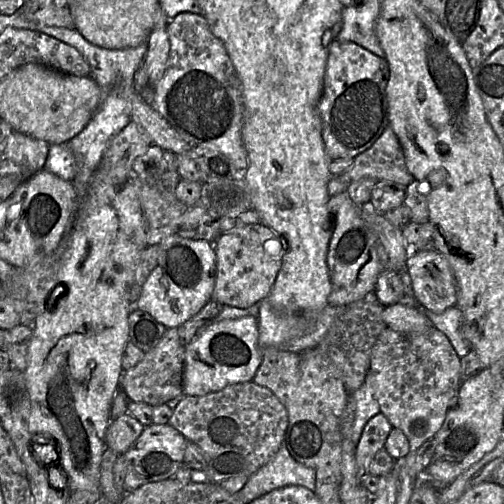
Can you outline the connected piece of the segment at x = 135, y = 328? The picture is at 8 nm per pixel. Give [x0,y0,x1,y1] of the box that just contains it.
[128,310,167,353]

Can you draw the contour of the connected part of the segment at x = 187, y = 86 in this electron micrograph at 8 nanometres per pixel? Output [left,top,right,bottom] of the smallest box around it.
[152,13,248,172]

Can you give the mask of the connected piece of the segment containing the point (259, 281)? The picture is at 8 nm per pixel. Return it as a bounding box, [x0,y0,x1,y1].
[212,224,288,309]

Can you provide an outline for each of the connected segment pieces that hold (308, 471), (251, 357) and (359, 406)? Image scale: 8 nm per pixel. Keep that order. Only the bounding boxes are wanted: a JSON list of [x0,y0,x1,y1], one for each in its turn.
[[240,436,315,499],[182,316,260,396],[350,374,380,446]]

